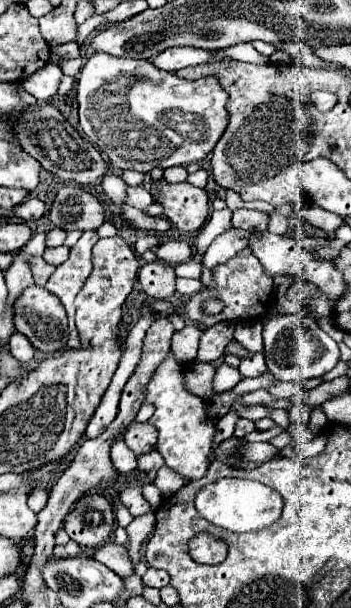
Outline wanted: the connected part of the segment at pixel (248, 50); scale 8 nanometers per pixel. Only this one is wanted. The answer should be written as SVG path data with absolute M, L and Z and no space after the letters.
M242 43L242 45L236 45L236 47L230 47L230 49L222 49L218 51L220 55L226 55L230 59L236 59L236 61L248 61L248 63L256 63L256 65L266 65L270 63L268 57L260 55L258 51L254 51L254 47L250 43Z

